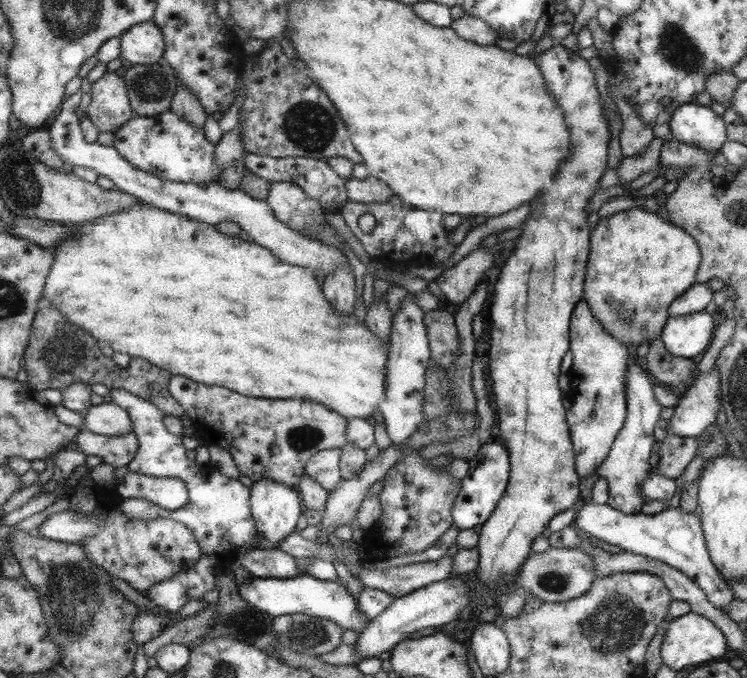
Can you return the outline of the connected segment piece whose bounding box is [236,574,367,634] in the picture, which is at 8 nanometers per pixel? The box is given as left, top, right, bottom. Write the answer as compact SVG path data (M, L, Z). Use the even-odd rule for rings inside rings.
M308 574L295 575L291 578L255 578L241 583L236 590L240 597L249 606L259 609L272 617L283 616L295 613L307 613L319 618L329 619L331 622L342 626L344 630L355 630L358 634L363 630L367 622L360 616L356 599L352 597L346 589L339 583L329 580L315 579Z

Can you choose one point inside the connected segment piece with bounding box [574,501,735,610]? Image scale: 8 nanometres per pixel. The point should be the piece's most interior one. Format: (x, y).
(674, 537)

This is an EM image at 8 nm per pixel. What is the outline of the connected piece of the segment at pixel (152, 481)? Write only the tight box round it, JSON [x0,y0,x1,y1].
[116,472,188,511]

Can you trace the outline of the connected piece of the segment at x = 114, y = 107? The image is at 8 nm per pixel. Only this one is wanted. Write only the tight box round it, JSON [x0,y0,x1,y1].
[85,73,133,132]

